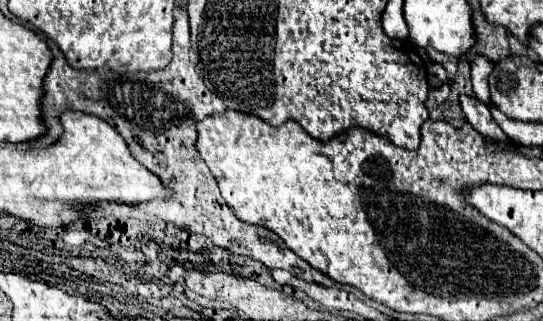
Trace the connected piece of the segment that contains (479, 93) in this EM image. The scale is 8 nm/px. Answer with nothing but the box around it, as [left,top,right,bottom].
[471,55,493,105]

